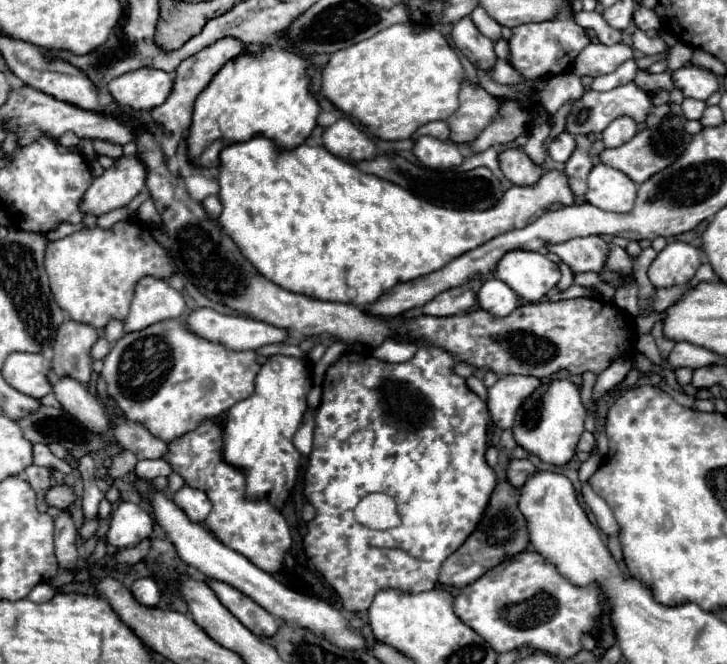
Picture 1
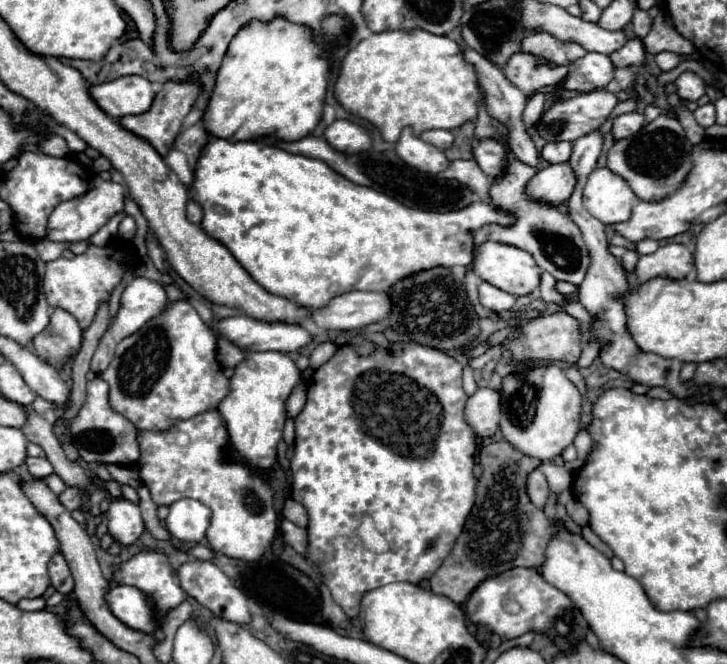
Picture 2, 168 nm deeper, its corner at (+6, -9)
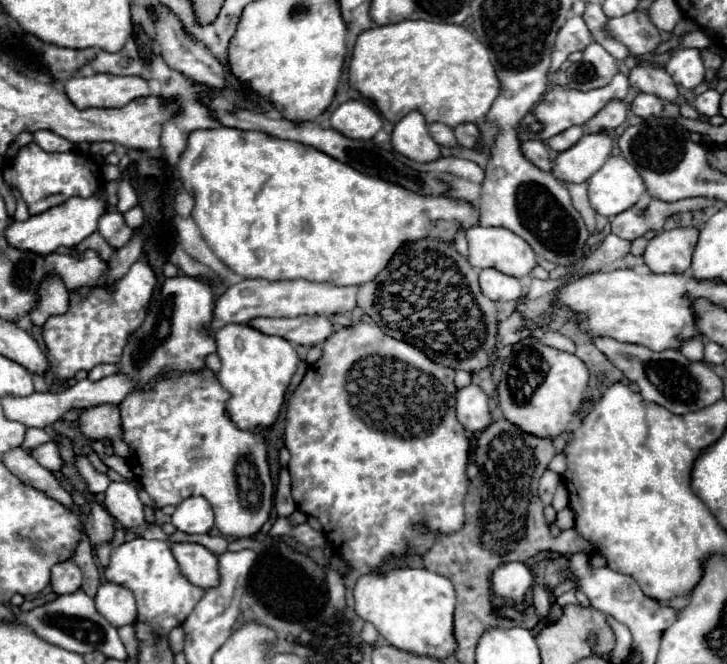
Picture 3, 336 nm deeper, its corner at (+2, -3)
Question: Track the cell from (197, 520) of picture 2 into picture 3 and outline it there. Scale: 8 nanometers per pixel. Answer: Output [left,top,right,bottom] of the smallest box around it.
[173,496,215,534]

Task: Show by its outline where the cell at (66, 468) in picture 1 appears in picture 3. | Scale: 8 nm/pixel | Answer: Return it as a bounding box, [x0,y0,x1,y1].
[31,440,65,472]

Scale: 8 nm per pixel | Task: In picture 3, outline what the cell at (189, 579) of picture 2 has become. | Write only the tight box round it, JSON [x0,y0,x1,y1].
[171,542,219,590]

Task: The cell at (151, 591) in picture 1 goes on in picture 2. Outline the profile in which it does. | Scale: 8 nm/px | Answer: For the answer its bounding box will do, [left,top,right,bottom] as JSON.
[107,586,157,632]

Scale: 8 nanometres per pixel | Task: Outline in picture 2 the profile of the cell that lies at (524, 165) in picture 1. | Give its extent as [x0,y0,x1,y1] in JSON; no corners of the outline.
[473,138,509,178]

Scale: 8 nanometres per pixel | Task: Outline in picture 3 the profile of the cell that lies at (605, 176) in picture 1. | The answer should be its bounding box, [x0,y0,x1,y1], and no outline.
[589,156,645,216]

